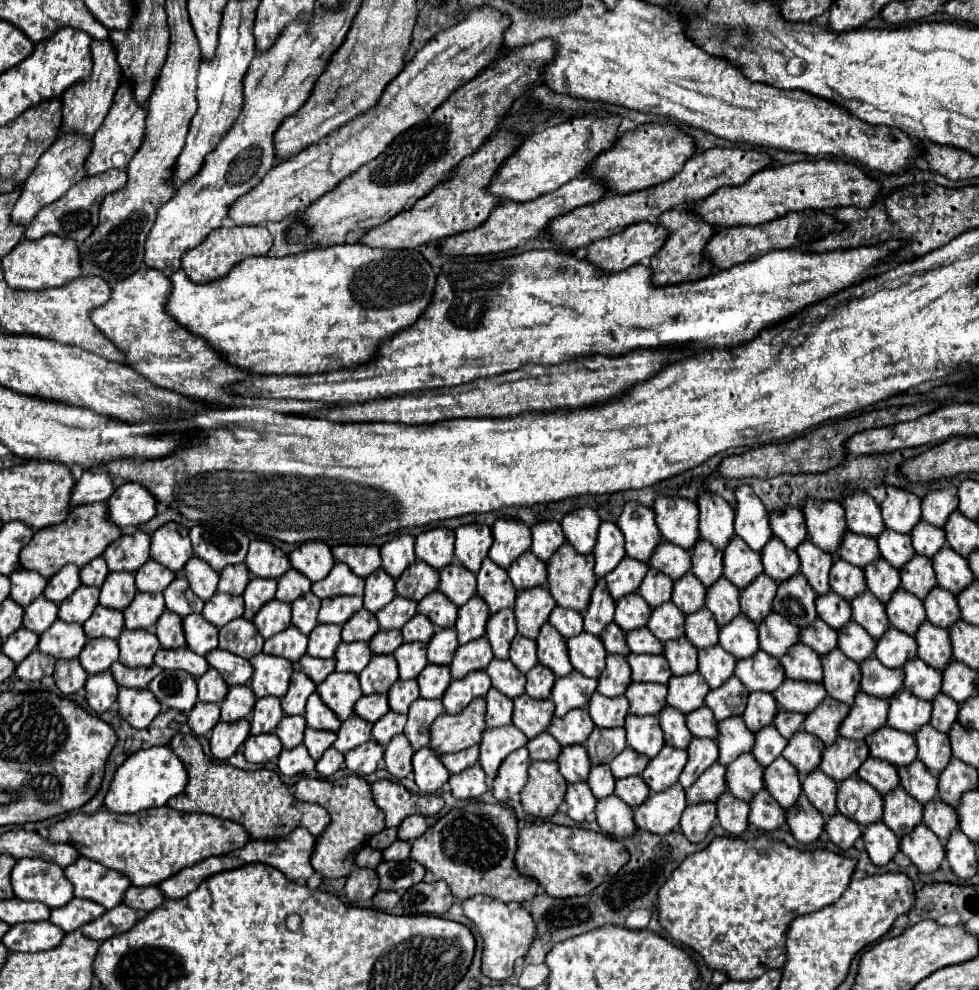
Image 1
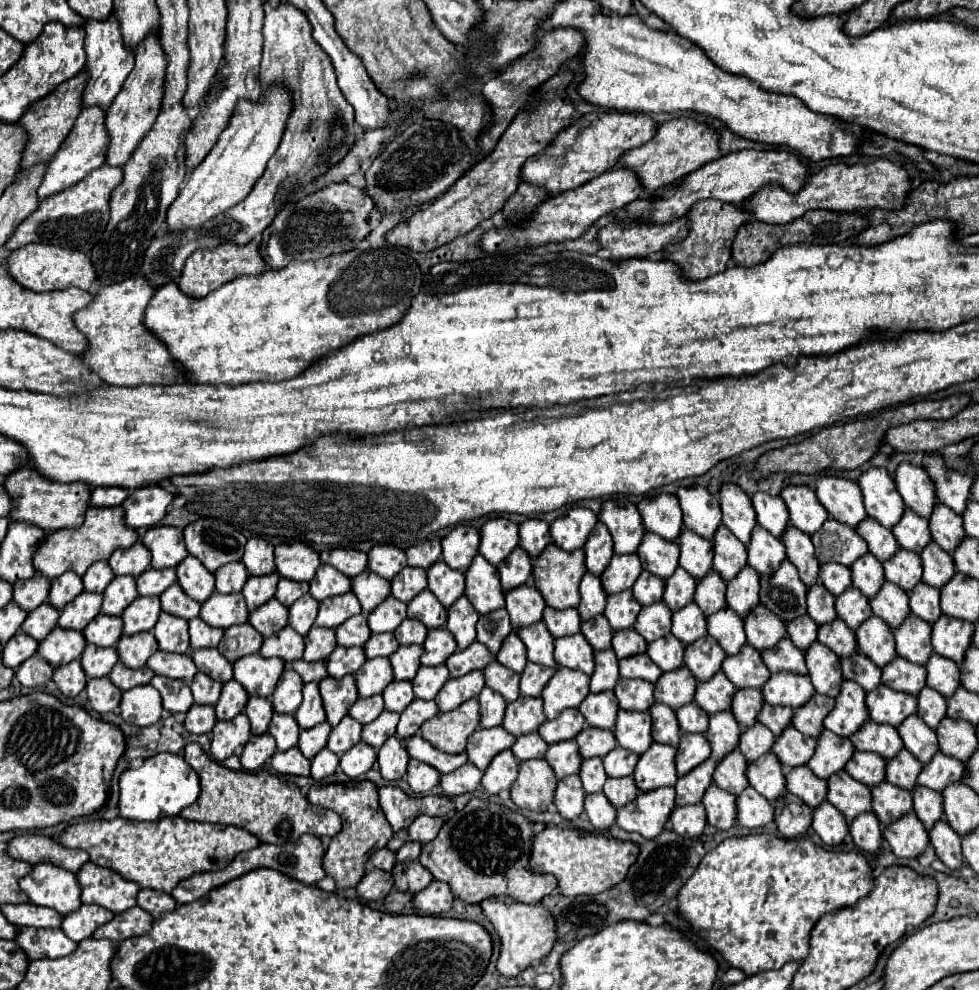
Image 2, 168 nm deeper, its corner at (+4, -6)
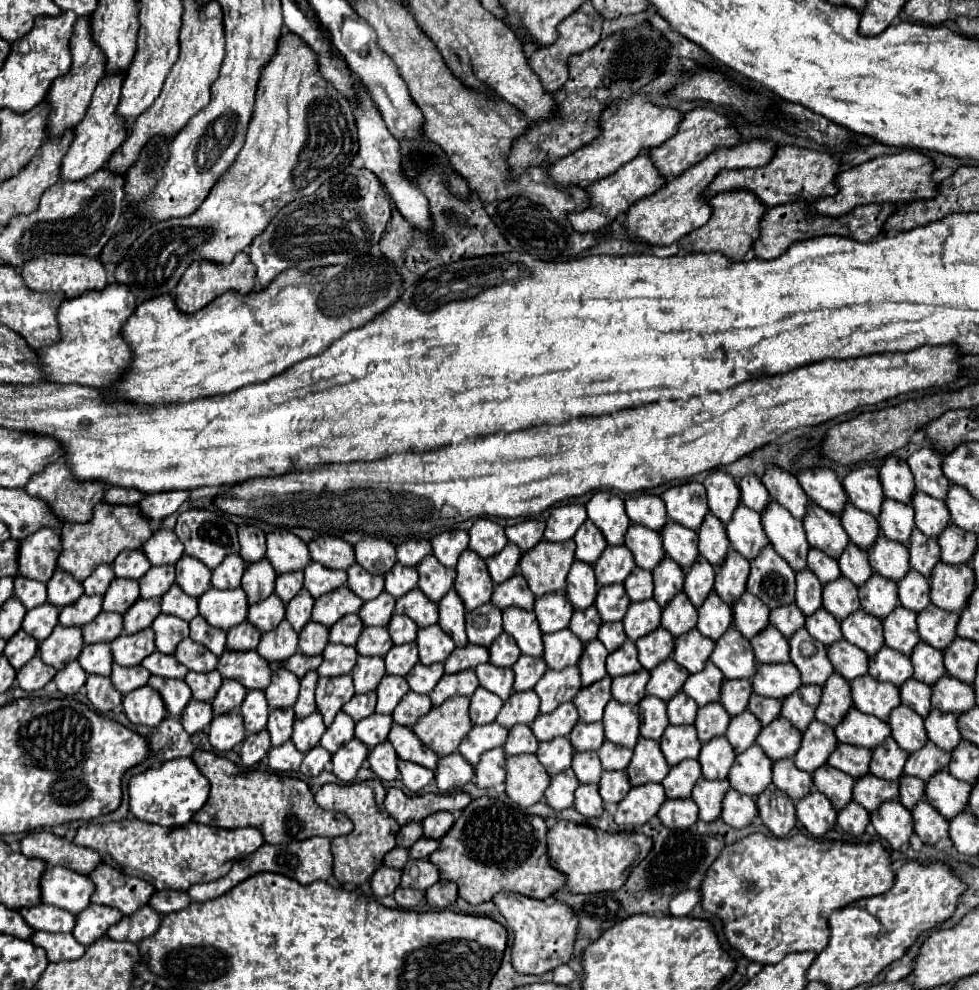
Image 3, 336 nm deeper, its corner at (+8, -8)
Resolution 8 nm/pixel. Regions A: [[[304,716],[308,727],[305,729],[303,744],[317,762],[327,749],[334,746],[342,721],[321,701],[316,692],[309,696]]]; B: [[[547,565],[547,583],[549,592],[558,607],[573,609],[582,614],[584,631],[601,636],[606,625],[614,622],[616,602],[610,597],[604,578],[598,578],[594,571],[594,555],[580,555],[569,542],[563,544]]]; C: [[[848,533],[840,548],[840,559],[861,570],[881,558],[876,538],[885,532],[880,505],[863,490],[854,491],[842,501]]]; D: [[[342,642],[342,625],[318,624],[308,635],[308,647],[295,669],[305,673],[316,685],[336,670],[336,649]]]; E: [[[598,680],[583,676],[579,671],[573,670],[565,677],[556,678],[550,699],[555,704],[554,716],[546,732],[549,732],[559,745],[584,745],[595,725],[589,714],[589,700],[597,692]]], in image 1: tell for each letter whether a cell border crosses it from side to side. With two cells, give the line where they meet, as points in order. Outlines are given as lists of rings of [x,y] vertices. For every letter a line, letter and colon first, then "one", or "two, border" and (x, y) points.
A: two, border (308, 727), (330, 730), (335, 733)
B: two, border (598, 578), (590, 594), (588, 606), (583, 614)
C: two, border (848, 532), (852, 531), (859, 535), (875, 538)
D: two, border (306, 654), (308, 653), (320, 658), (333, 658)
E: two, border (587, 708), (573, 708), (562, 716), (554, 716)

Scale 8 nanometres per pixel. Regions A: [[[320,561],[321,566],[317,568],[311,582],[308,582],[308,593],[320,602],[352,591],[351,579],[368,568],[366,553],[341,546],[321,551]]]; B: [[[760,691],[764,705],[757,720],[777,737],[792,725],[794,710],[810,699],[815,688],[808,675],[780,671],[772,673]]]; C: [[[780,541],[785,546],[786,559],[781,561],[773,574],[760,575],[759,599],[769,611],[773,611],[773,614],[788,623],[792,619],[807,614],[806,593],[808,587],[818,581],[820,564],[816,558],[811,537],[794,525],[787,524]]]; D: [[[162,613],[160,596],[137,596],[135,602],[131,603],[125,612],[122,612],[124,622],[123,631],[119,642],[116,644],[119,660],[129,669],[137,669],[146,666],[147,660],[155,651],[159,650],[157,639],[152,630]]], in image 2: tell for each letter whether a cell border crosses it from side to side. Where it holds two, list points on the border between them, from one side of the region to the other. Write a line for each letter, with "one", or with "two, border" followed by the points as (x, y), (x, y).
A: two, border (322, 564), (334, 566), (350, 579)
B: two, border (764, 702), (789, 706), (793, 710)
C: two, border (786, 558), (793, 563), (797, 569), (798, 577), (807, 588)
D: two, border (151, 631), (145, 630), (133, 634), (123, 634)

